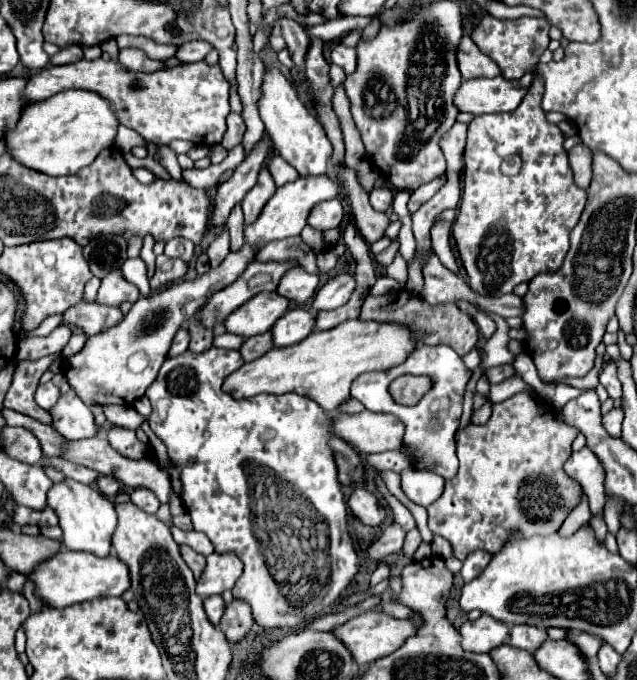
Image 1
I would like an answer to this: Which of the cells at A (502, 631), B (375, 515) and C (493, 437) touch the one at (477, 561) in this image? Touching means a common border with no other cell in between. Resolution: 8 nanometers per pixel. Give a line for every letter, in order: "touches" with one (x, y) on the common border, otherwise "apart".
A: apart
B: apart
C: touches (478, 549)

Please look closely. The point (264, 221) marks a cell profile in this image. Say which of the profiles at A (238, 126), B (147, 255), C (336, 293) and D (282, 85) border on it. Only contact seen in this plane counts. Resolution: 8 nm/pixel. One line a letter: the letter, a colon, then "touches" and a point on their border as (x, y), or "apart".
A: apart
B: apart
C: apart
D: touches (313, 174)

